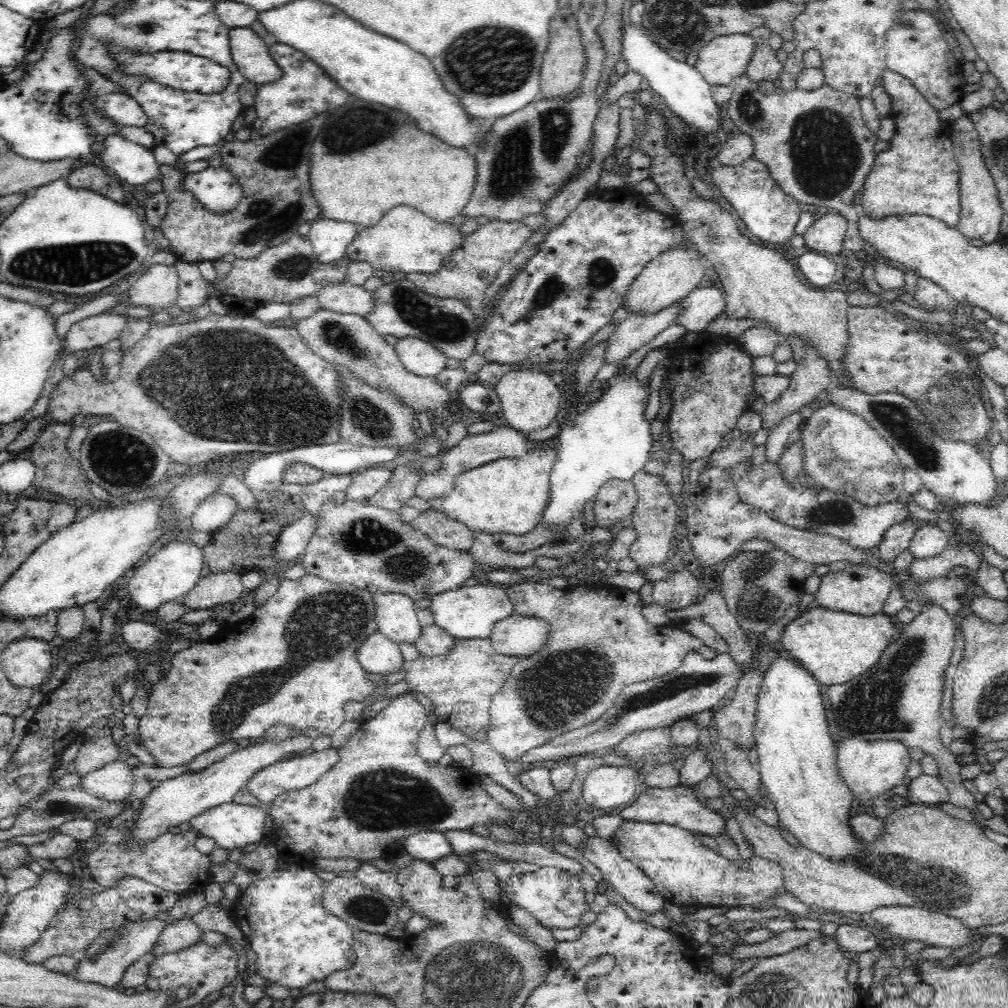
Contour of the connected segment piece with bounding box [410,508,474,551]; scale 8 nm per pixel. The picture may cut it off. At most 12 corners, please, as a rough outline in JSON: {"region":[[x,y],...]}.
{"region":[[432,508],[410,524],[434,543],[468,551],[474,540],[465,524]]}

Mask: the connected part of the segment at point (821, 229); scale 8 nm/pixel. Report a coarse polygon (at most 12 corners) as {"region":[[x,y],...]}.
{"region":[[830,210],[806,229],[809,251],[838,258],[848,222]]}

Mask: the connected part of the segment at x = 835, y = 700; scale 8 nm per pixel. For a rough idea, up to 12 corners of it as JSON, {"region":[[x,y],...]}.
{"region":[[926,605],[868,672],[828,688],[844,739],[896,740],[938,763],[976,810],[940,740],[958,623]]}

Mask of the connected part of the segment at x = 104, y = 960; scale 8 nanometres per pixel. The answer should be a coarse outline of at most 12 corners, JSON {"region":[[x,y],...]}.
{"region":[[168,921],[104,930],[74,978],[112,989],[151,952]]}

